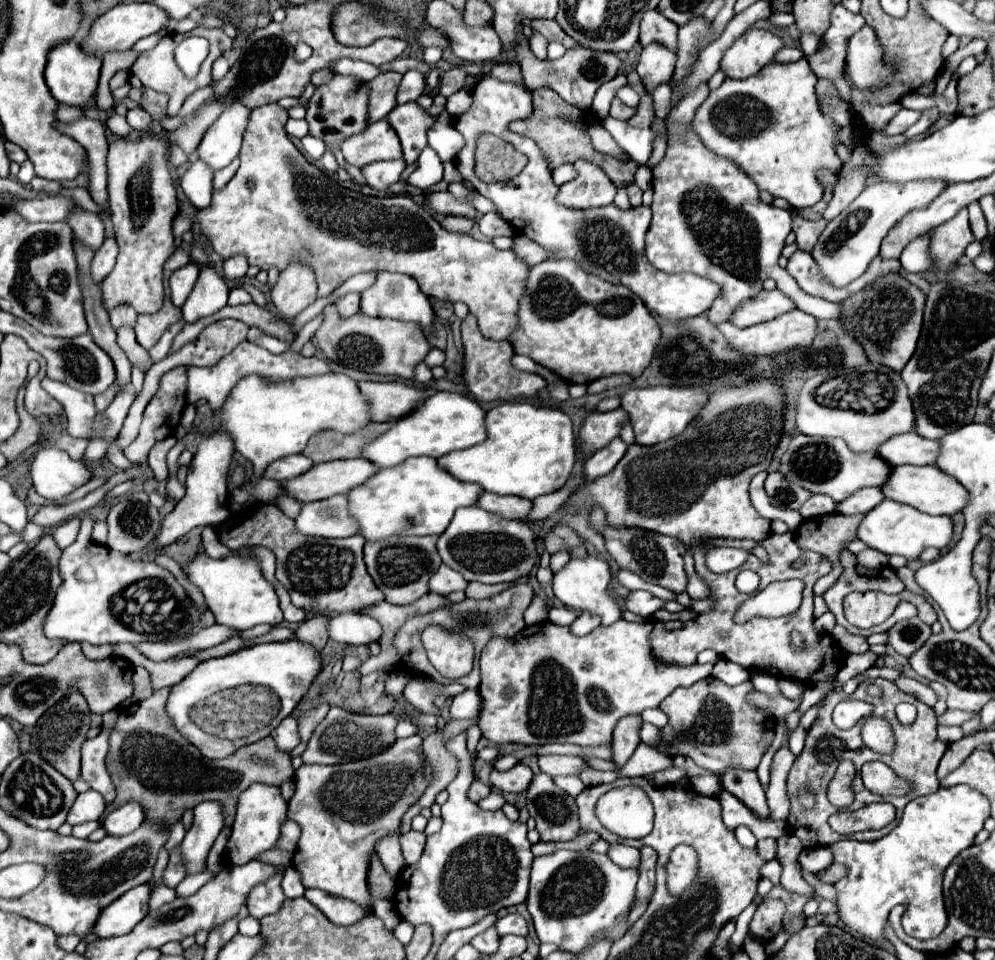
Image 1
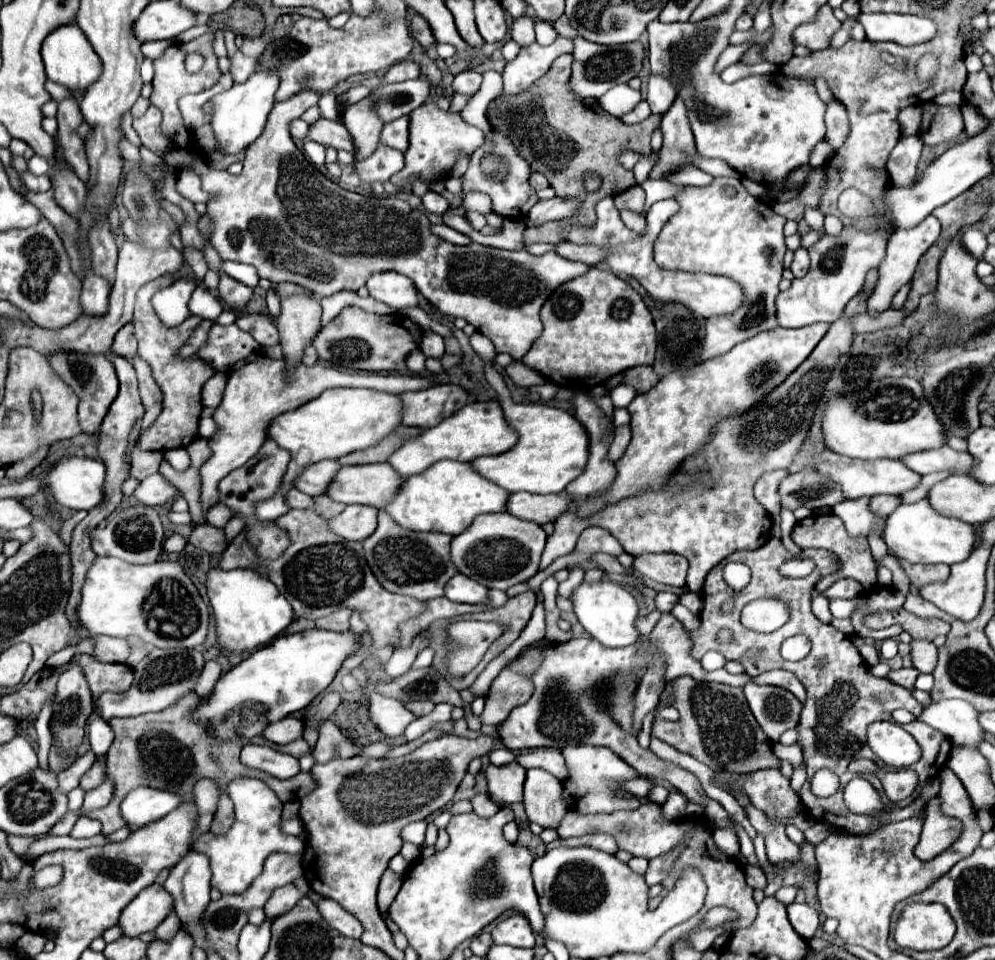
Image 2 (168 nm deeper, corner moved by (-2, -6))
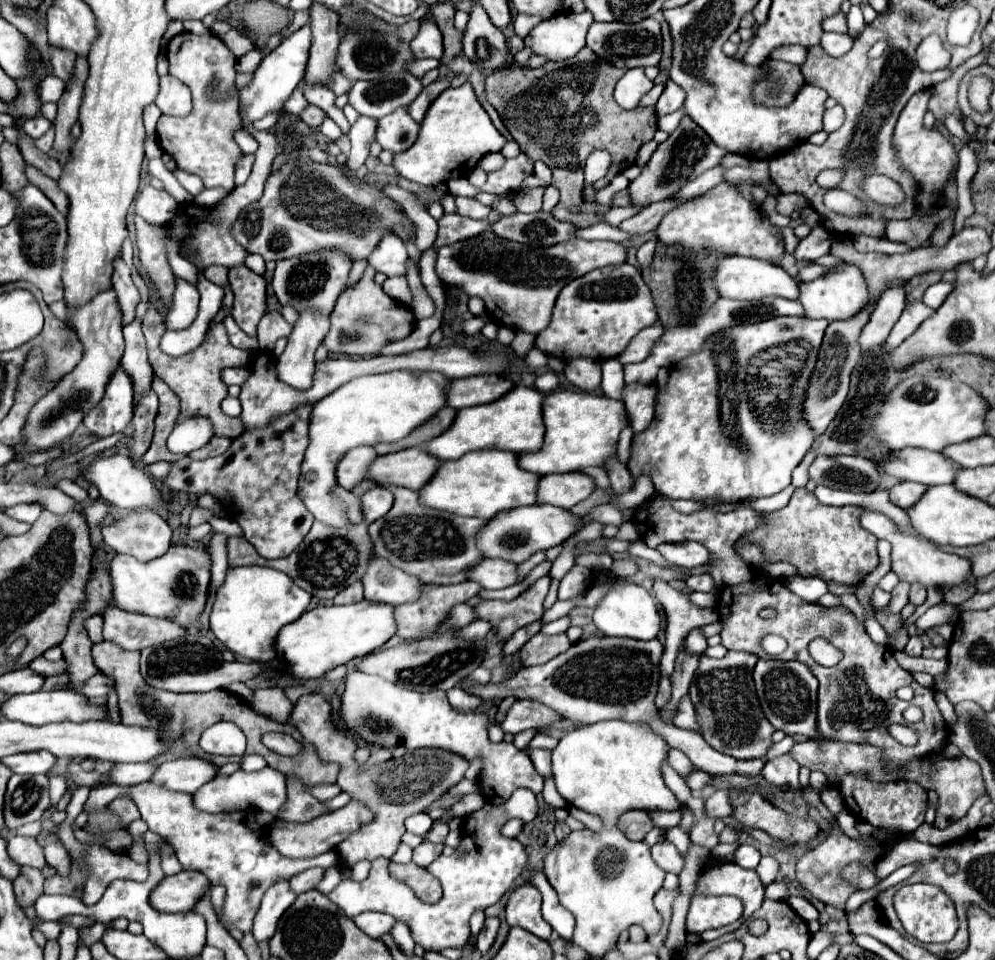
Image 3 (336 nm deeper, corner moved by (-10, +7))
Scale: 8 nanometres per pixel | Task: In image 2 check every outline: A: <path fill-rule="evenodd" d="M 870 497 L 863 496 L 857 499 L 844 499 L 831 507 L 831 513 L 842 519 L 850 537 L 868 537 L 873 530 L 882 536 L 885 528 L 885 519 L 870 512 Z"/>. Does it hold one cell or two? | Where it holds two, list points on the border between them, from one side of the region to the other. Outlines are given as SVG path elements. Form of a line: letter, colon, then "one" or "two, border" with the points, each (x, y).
A: one

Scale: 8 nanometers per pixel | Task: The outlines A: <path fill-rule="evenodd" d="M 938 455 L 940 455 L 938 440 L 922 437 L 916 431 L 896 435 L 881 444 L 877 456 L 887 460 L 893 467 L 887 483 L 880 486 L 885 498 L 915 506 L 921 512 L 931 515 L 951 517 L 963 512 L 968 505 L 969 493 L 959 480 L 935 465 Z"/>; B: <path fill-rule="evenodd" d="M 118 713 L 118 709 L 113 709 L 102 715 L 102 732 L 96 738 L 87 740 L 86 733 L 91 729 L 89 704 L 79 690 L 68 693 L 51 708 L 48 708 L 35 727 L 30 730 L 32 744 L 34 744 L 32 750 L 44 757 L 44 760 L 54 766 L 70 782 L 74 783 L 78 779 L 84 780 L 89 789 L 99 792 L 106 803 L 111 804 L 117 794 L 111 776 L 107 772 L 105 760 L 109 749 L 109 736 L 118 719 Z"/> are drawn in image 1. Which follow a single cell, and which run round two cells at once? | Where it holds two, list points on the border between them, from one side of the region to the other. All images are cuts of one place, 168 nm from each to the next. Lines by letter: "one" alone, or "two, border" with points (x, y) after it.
A: two, border (934, 464), (903, 464), (893, 467)
B: two, border (86, 739), (80, 747), (80, 778)

